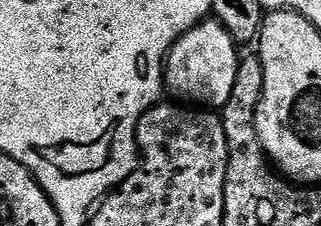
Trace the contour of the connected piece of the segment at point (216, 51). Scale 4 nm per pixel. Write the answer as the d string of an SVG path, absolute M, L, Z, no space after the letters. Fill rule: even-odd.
M214 19L205 20L200 25L194 25L167 54L166 92L172 93L176 102L191 107L222 110L223 105L229 103L229 95L233 95L233 82L237 79L240 60L240 50L223 24Z

